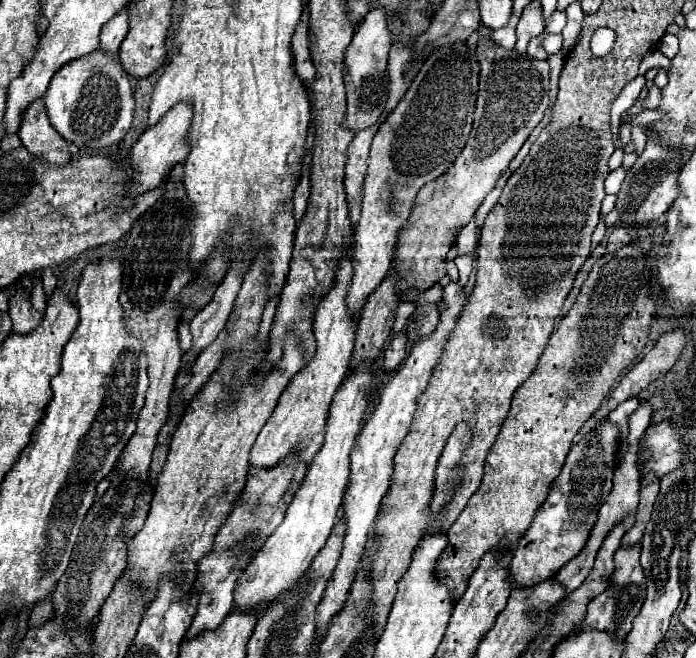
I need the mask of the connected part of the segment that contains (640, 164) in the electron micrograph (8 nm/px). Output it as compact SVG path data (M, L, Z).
M647 138L647 146L643 154L637 158L633 168L627 172L621 184L621 190L617 192L617 202L615 202L615 210L619 212L617 224L625 228L627 226L649 226L659 216L663 216L669 204L673 204L673 200L679 194L677 166L679 166L679 156L673 150L665 150L661 148L661 144L657 144L657 140Z

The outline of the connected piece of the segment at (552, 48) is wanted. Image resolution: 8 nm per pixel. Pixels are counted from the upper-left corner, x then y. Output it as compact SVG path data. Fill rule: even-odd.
M549 34L545 36L543 40L543 48L549 52L549 54L555 54L561 50L561 44L563 44L563 38L559 34Z

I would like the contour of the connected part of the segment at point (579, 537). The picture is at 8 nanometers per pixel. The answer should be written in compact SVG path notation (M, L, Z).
M599 422L595 428L585 432L585 438L575 442L567 454L565 466L559 478L553 482L549 498L535 514L531 528L521 536L513 560L509 564L509 582L513 588L527 588L553 578L565 562L573 560L597 522L597 512L609 496L613 486L615 456L619 446L619 428L609 422Z

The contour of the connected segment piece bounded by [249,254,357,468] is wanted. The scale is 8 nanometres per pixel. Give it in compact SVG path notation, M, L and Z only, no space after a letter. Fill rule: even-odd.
M347 254L341 260L341 266L337 270L337 278L335 278L331 292L317 306L315 324L313 324L315 340L317 340L317 354L311 360L309 368L303 368L299 374L295 374L291 378L289 386L285 388L285 392L281 394L275 412L271 414L271 418L267 420L267 424L263 426L263 430L259 432L259 436L251 448L249 466L275 468L277 464L283 464L283 460L289 454L297 454L301 458L301 462L309 466L313 462L315 454L319 452L323 438L325 438L325 422L329 416L331 398L345 378L345 372L347 372L347 366L351 360L351 352L353 352L353 344L355 344L357 320L349 320L349 310L345 306L345 294L349 288L351 274L353 274L353 266L351 266L351 256Z

